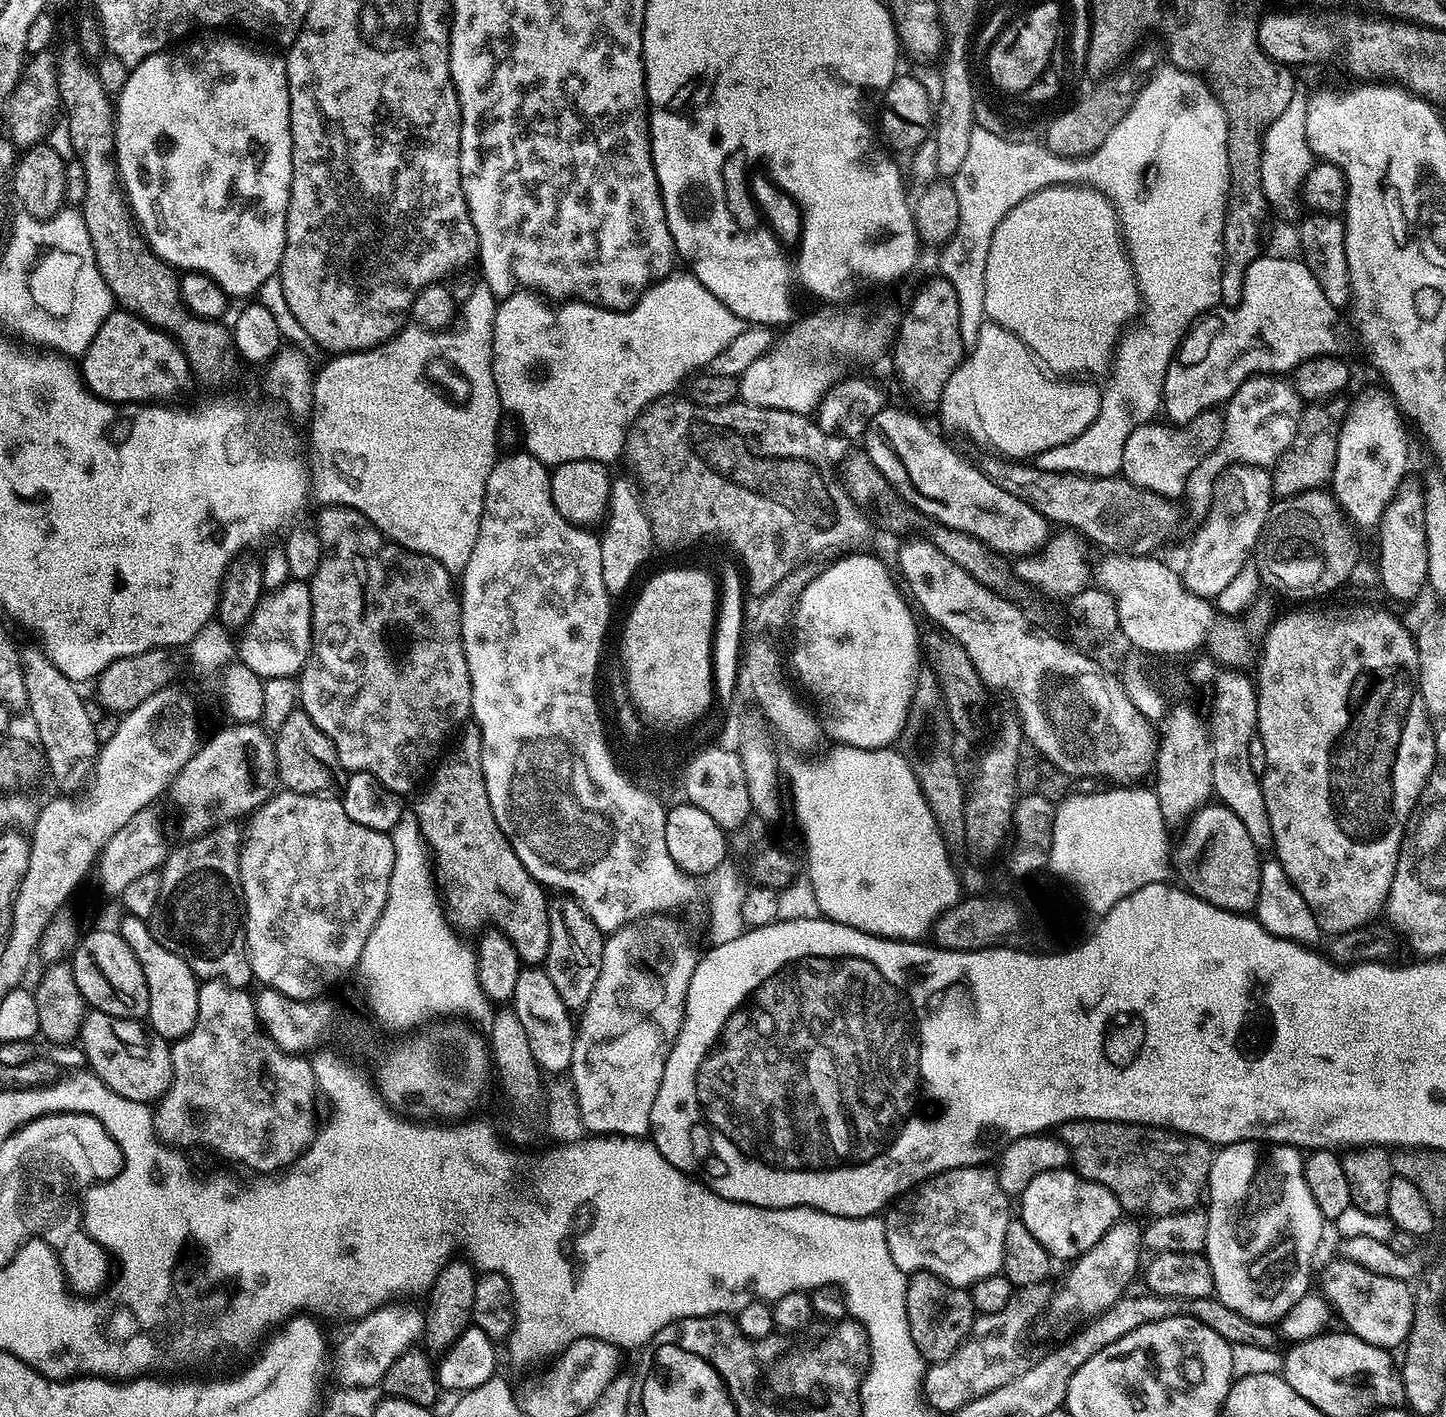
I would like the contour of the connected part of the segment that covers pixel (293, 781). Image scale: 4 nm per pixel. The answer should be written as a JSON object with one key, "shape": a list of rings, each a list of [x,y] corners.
{"shape":[[[297,710],[288,715],[286,722],[282,722],[282,726],[275,733],[274,743],[276,745],[276,775],[279,783],[287,791],[301,792],[311,796],[328,794],[333,791],[332,787],[336,783],[337,787],[345,779],[346,769],[340,765],[340,759],[330,738],[326,738],[326,734],[322,734],[322,730],[314,726],[314,722],[304,711]]]}

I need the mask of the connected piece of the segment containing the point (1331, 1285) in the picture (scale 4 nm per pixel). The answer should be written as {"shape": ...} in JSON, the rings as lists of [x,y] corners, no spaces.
{"shape":[[[1343,1258],[1335,1259],[1336,1260],[1330,1261],[1324,1268],[1324,1288],[1322,1288],[1322,1295],[1328,1300],[1329,1304],[1331,1304],[1332,1310],[1339,1316],[1339,1318],[1341,1316],[1341,1318],[1344,1319],[1343,1327],[1358,1338],[1362,1339],[1362,1341],[1372,1343],[1376,1347],[1385,1348],[1387,1350],[1395,1350],[1394,1348],[1396,1347],[1396,1349],[1399,1349],[1401,1345],[1407,1341],[1410,1330],[1412,1329],[1412,1323],[1414,1322],[1414,1306],[1416,1305],[1416,1298],[1413,1289],[1408,1289],[1408,1286],[1410,1286],[1409,1281],[1399,1280],[1398,1278],[1386,1278],[1382,1274],[1374,1274],[1370,1270],[1366,1270],[1357,1264],[1352,1264],[1350,1261]]]}

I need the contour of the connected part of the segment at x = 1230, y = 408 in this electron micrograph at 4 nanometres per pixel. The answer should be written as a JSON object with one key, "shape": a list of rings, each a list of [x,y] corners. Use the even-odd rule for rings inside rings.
{"shape":[[[1261,374],[1252,376],[1225,403],[1222,438],[1214,450],[1205,453],[1202,462],[1187,476],[1183,499],[1188,500],[1188,512],[1200,522],[1207,514],[1213,498],[1217,476],[1234,464],[1270,468],[1280,459],[1293,441],[1304,404],[1296,389],[1284,378]]]}

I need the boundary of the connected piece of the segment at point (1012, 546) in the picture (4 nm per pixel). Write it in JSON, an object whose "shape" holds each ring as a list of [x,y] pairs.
{"shape":[[[886,406],[870,418],[868,429],[862,437],[863,451],[874,462],[874,466],[900,492],[906,502],[910,502],[919,512],[925,512],[933,520],[942,522],[947,528],[962,530],[978,538],[987,548],[1000,553],[1005,558],[1017,558],[1039,553],[1050,537],[1050,522],[1038,510],[1026,502],[1006,494],[987,474],[981,472],[975,463],[963,460],[946,441],[935,436],[915,411],[903,412],[900,408]]]}

